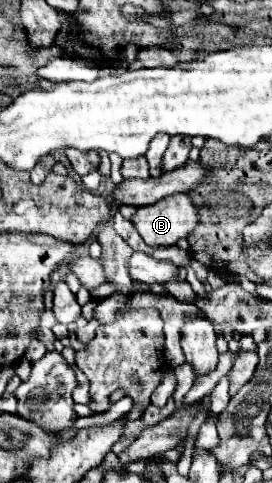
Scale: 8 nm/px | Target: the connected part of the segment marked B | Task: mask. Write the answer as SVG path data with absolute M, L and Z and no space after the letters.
M186 192L170 194L162 200L158 200L156 204L138 208L136 214L132 216L132 222L148 246L152 246L152 248L174 246L178 240L186 238L198 226L198 208L192 204L190 194L186 194Z

